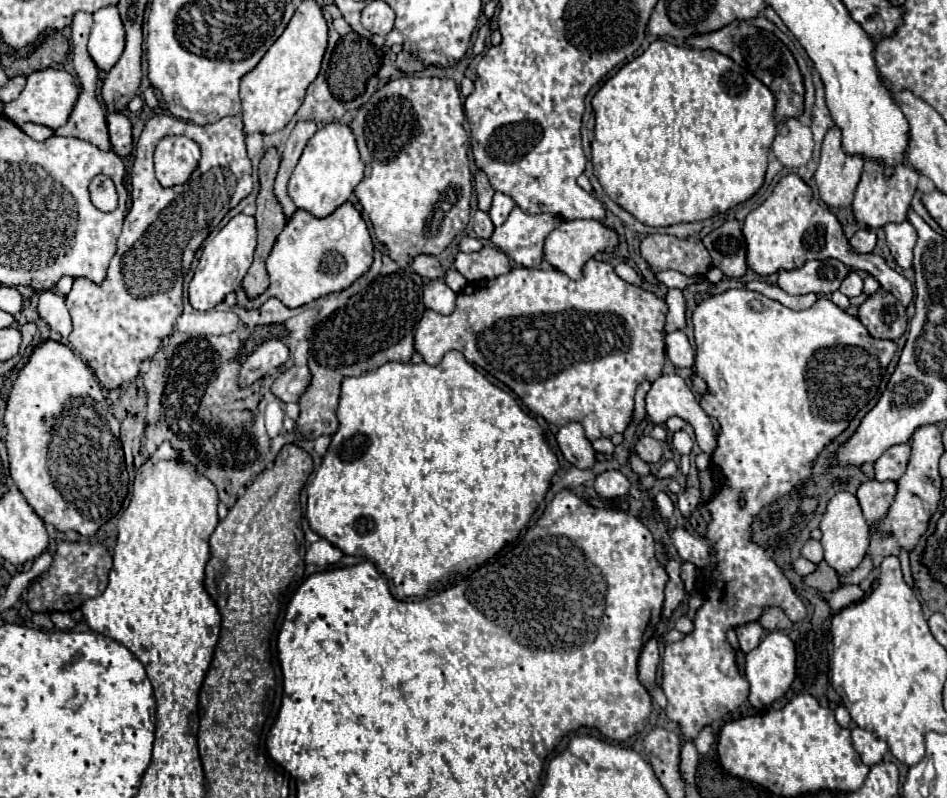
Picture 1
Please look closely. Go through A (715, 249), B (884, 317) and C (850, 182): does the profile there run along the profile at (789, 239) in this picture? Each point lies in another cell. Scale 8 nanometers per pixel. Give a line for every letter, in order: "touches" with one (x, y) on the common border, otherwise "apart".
A: touches (746, 244)
B: touches (894, 296)
C: touches (826, 205)

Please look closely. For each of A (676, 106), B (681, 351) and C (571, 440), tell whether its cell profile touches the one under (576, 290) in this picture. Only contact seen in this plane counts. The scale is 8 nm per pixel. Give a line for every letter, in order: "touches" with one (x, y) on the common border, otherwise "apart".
A: apart
B: touches (664, 345)
C: touches (581, 426)

